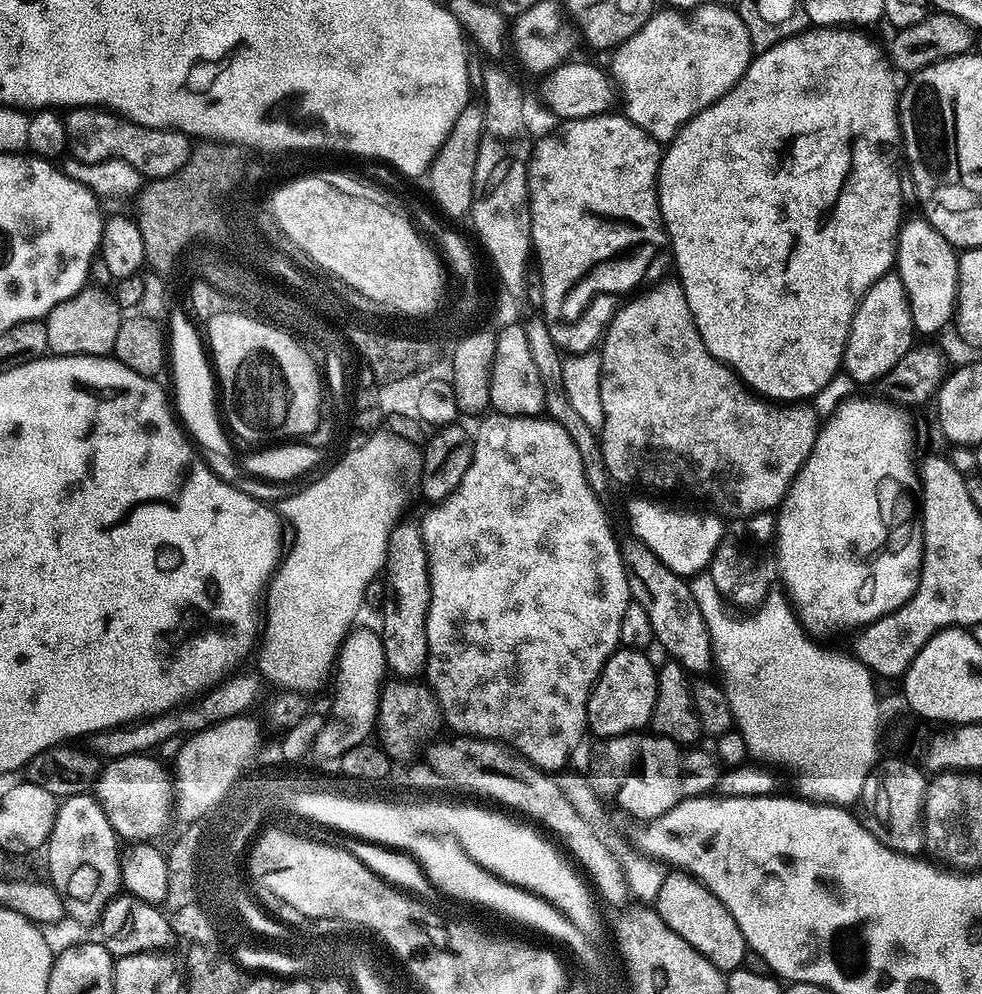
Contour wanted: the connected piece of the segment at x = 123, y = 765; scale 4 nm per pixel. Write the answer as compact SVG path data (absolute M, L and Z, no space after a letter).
M155 755L123 756L101 767L94 785L94 795L104 808L106 818L117 837L124 842L152 842L163 823L165 783L169 773L155 760Z

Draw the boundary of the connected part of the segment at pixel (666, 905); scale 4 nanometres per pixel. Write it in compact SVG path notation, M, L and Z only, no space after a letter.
M672 870L661 879L660 888L654 894L654 910L694 950L698 950L721 972L727 974L741 967L744 962L744 956L750 951L748 943L742 938L742 930L738 930L738 922L722 906L720 899L711 892L701 880L695 876L688 875L683 870Z

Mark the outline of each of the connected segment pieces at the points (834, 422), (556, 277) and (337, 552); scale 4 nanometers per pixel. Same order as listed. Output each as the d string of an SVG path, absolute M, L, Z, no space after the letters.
M849 398L844 401L844 403L839 404L836 407L836 411L831 413L821 423L820 433L816 435L816 441L814 446L810 450L810 454L806 458L806 462L798 470L798 474L793 478L791 486L788 488L788 492L784 495L784 500L780 503L778 511L775 513L776 520L776 532L774 537L774 545L776 544L776 560L774 559L774 568L778 573L778 580L780 580L784 585L782 585L783 591L786 593L794 611L797 620L800 621L804 631L811 634L816 638L824 638L820 636L832 636L835 632L848 632L851 628L856 628L855 630L863 629L869 624L873 624L876 620L881 620L883 616L889 616L895 608L901 608L903 604L907 602L909 598L916 593L916 588L920 584L920 567L924 561L924 521L922 519L922 508L918 501L922 496L922 489L920 487L920 478L918 475L918 464L912 461L912 443L915 442L916 436L912 433L912 420L907 416L905 409L901 405L887 399L879 398L880 400L856 400L857 398Z
M612 115L565 120L560 126L564 128L535 141L528 164L528 204L529 212L532 215L531 251L534 253L534 260L544 283L544 294L562 294L560 286L564 286L564 280L572 280L572 272L580 272L580 264L588 264L588 256L601 256L603 260L608 260L640 243L654 243L659 246L665 243L664 219L660 213L660 199L656 193L656 176L660 172L660 157L662 155L661 141L655 140L650 133L642 130L642 126L638 126L627 116Z
M391 430L379 431L375 440L348 456L324 484L316 484L316 488L308 488L304 496L296 496L296 500L284 504L284 512L288 512L288 516L296 520L296 528L300 528L300 544L296 544L292 560L284 564L284 572L280 572L276 588L272 588L272 597L266 600L268 621L265 624L263 621L262 639L258 644L259 675L277 684L277 689L308 694L306 692L318 691L327 680L329 683L342 642L357 623L356 615L364 608L366 586L381 575L388 558L388 539L403 517L400 515L408 500L404 483L417 475L420 458L418 448L409 448L402 440L398 441Z

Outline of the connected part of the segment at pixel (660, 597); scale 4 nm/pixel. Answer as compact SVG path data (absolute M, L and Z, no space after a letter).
M637 538L621 539L620 557L624 568L628 571L628 589L632 600L650 617L652 634L657 645L661 644L669 652L671 659L681 664L689 673L704 674L713 667L712 643L708 627L702 618L702 610L698 610L698 602L694 602L692 585L685 577L674 574L650 546Z

